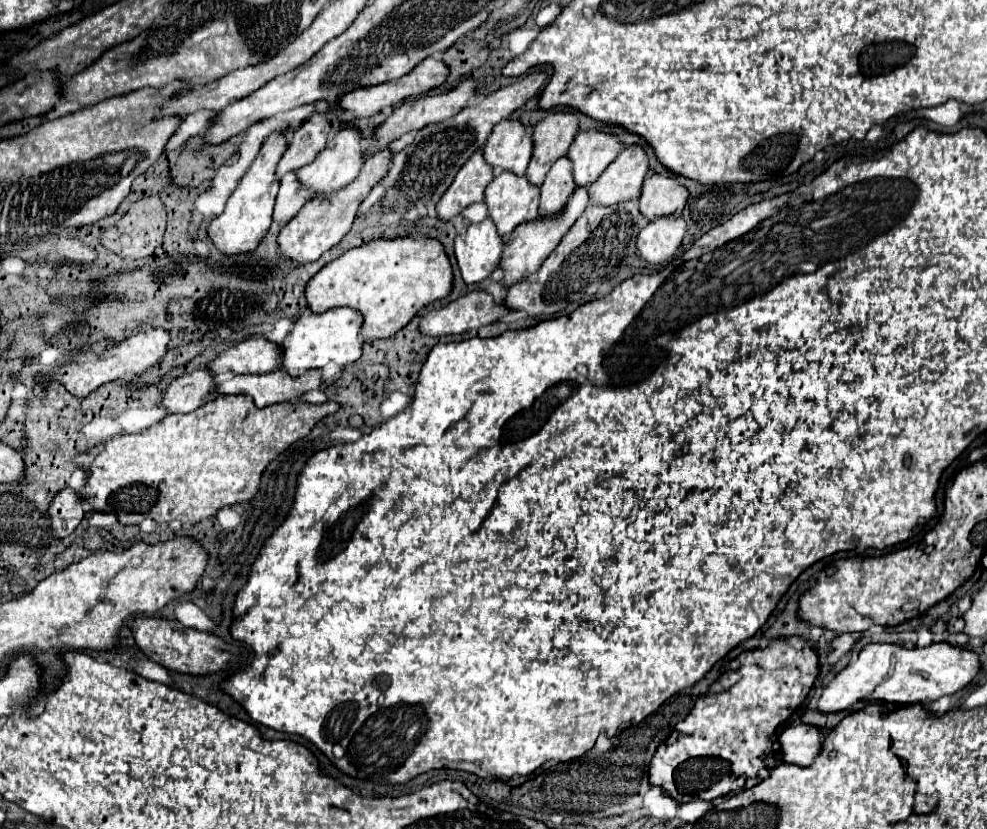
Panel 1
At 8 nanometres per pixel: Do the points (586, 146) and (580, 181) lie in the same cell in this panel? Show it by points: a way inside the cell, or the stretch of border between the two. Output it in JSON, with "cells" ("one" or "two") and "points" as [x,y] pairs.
{"cells":"one","points":[[583,164]]}

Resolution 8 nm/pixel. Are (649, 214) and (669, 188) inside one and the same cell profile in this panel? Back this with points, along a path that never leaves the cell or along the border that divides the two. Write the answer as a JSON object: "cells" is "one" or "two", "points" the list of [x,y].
{"cells":"one","points":[[656,200]]}

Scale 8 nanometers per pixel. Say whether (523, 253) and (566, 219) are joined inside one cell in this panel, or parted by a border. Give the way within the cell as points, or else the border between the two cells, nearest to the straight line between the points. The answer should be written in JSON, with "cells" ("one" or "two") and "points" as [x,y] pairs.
{"cells":"one","points":[[544,240]]}

